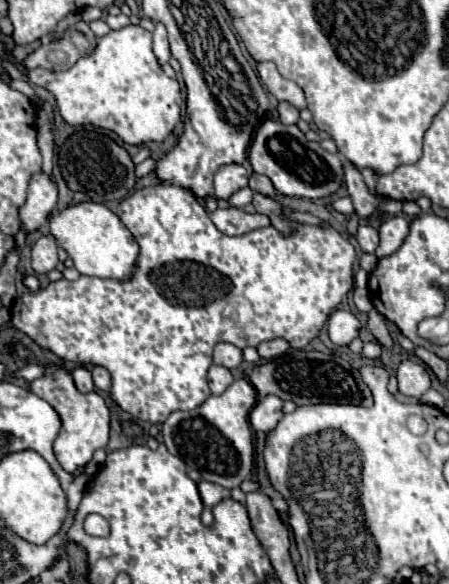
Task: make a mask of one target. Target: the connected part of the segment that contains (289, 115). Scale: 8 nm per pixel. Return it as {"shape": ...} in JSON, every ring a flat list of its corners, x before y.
{"shape":[[279,102,277,112,279,112,279,120,281,120,285,126,297,124,297,120,299,120,299,110,293,108,293,106,287,104,287,102]]}

